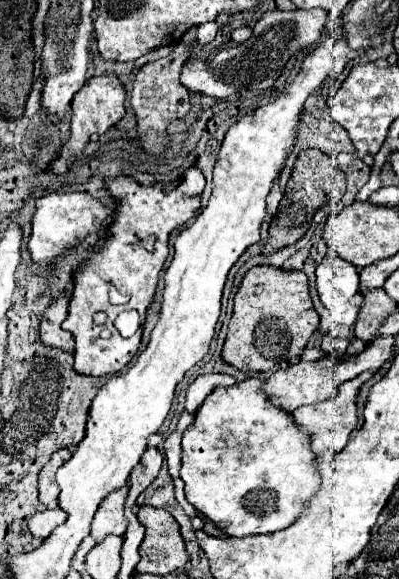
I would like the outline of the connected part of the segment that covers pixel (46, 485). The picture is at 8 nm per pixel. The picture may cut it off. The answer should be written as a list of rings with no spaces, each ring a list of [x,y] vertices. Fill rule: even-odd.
[[[67,448],[53,452],[51,460],[43,466],[41,474],[39,474],[39,500],[47,506],[47,508],[55,508],[57,506],[57,498],[59,498],[59,486],[55,482],[55,472],[57,468],[71,456],[71,452]]]

